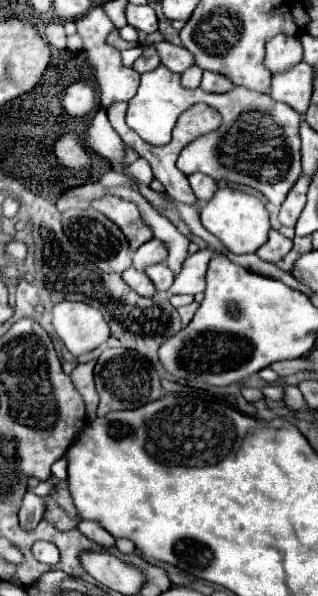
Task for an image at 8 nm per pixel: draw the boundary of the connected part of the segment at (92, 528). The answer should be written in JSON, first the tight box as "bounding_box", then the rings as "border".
{"bounding_box":[77,520,115,548],"border":[[[81,520],[81,524],[77,526],[89,540],[93,540],[93,542],[97,542],[97,544],[101,544],[101,546],[105,546],[105,548],[109,548],[109,546],[115,546],[115,538],[109,534],[109,532],[105,532],[97,522],[89,522],[89,520]]]}

